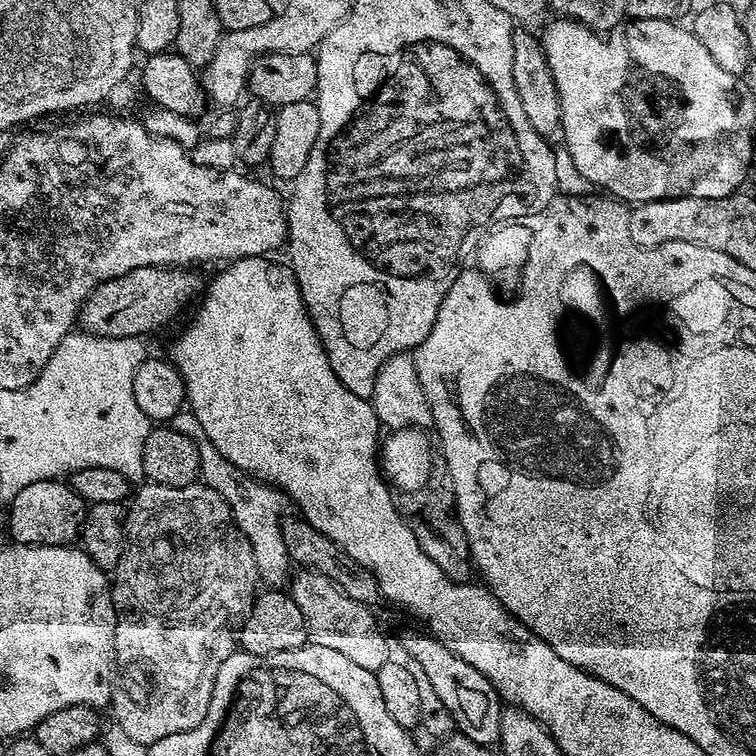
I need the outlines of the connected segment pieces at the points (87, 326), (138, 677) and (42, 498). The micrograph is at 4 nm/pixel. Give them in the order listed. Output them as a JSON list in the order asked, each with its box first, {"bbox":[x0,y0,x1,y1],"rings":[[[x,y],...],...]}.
[{"bbox":[79,266,206,338],"rings":[[[142,266],[138,270],[130,270],[118,278],[102,282],[80,307],[79,327],[91,336],[148,338],[151,332],[174,323],[191,300],[196,302],[201,299],[206,280],[196,272],[199,271],[188,266]]]},{"bbox":[110,482,258,746],"rings":[[[203,482],[185,488],[145,485],[135,489],[127,505],[124,553],[110,584],[116,607],[116,675],[110,713],[134,742],[147,746],[170,734],[194,730],[206,718],[218,670],[237,651],[240,625],[257,595],[258,577],[254,550],[238,530],[228,503],[215,490]]]},{"bbox":[6,478,86,546],"rings":[[[56,478],[34,482],[30,486],[26,486],[26,490],[19,492],[7,505],[8,524],[6,524],[6,528],[16,544],[58,544],[68,546],[79,537],[80,527],[84,525],[86,501],[67,483],[60,483],[64,482]]]}]

